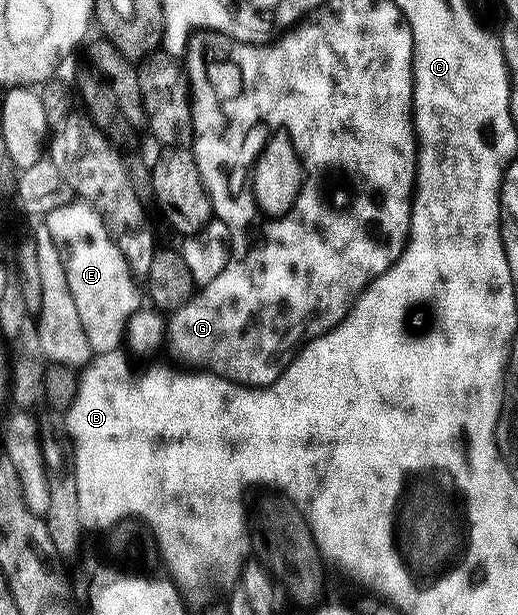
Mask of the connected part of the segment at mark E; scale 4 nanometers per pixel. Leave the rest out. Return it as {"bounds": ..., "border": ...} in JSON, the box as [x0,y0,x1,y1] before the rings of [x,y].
{"bounds":[45,201,141,353],"border":[[[72,201],[65,204],[63,207],[55,208],[45,216],[45,221],[49,225],[49,233],[53,237],[53,241],[61,248],[65,273],[67,274],[67,280],[69,281],[69,293],[73,297],[73,305],[77,305],[77,317],[81,317],[81,329],[85,329],[85,337],[89,341],[92,352],[98,353],[101,351],[120,350],[121,344],[125,339],[127,321],[131,314],[140,310],[141,307],[141,303],[139,303],[139,291],[141,295],[141,289],[140,286],[138,289],[134,279],[131,277],[131,271],[133,272],[132,264],[127,262],[127,258],[123,255],[122,249],[115,244],[115,240],[111,237],[111,232],[108,231],[106,225],[103,223],[103,217],[100,215],[99,210],[92,207],[91,204],[86,201]]]}

